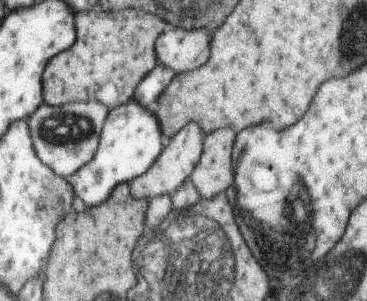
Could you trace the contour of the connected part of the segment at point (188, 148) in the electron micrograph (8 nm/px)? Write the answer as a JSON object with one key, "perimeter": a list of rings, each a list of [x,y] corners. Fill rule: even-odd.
{"perimeter":[[[195,123],[184,125],[175,136],[167,140],[164,151],[160,153],[160,159],[153,163],[147,172],[137,177],[137,181],[131,180],[127,183],[132,197],[152,200],[153,197],[161,195],[173,195],[179,185],[191,176],[193,167],[196,167],[195,163],[199,163],[201,139],[203,139],[203,135]]]}

